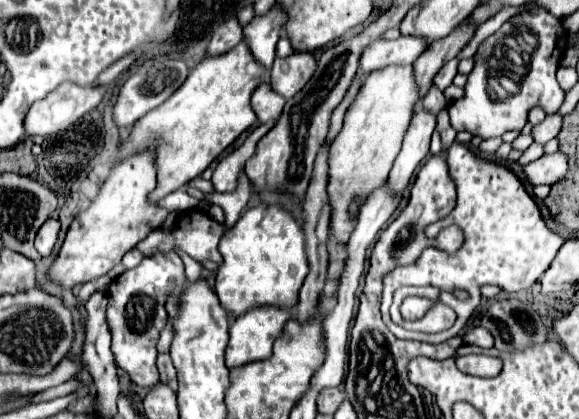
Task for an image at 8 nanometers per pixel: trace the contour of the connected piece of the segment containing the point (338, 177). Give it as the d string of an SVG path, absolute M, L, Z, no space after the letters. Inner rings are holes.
M388 66L368 74L358 96L346 110L344 126L330 146L330 232L336 236L336 240L348 242L354 230L352 226L356 222L352 222L348 216L348 204L360 196L366 200L374 188L380 188L386 182L392 162L400 150L404 132L408 130L410 118L418 104L418 96L414 66Z

